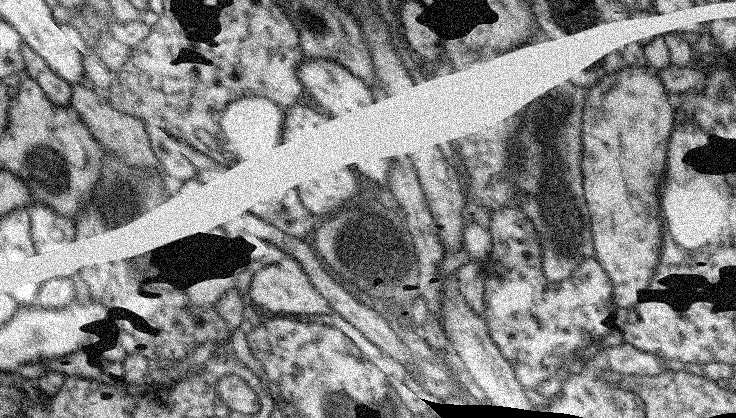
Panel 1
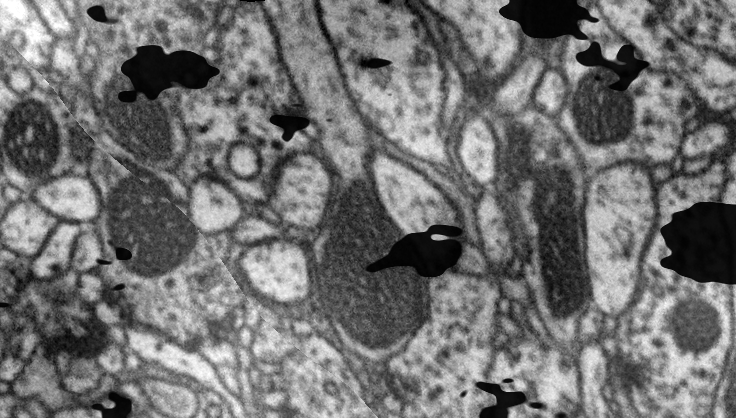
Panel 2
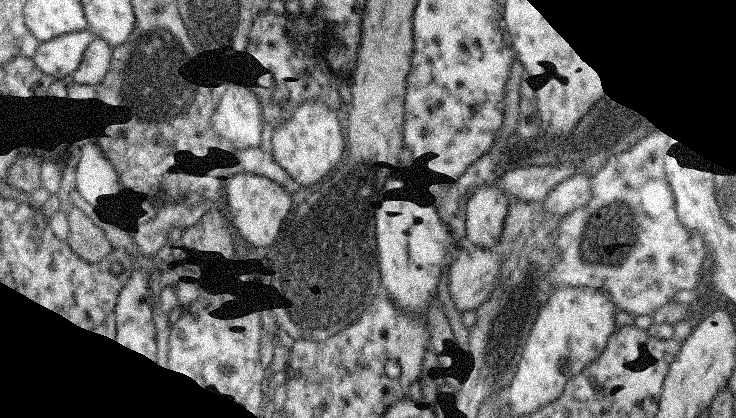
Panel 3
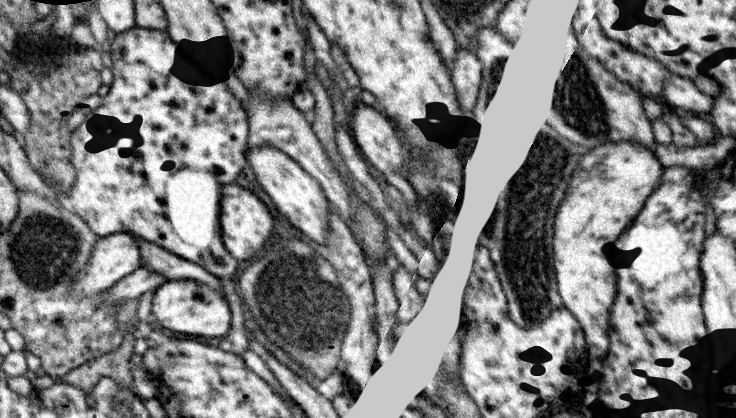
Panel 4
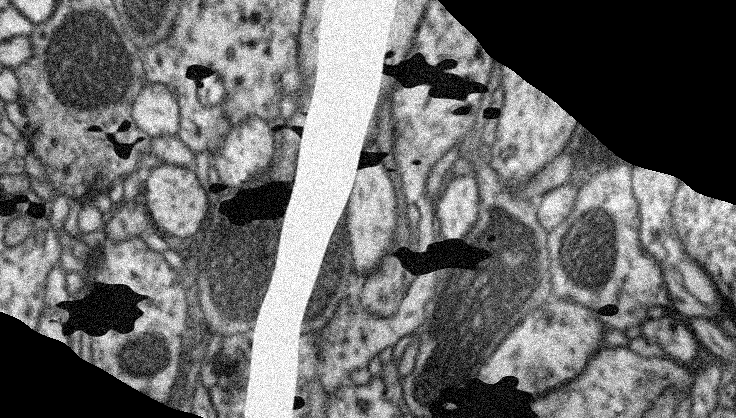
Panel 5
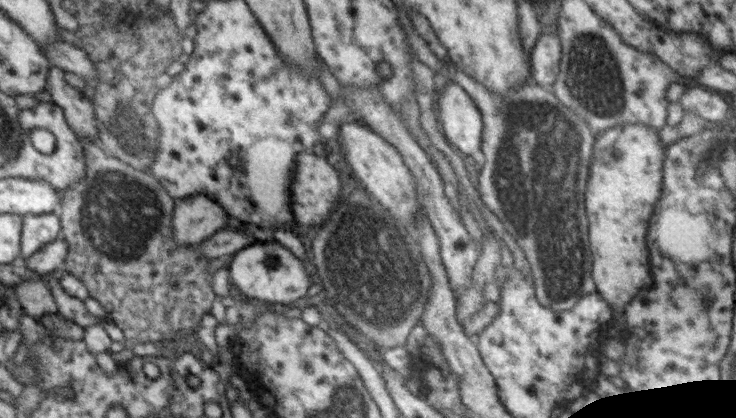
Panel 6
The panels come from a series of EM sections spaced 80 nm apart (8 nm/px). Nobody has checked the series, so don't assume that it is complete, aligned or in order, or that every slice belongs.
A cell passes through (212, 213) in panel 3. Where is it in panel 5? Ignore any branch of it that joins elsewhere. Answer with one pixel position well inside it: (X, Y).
(130, 220)

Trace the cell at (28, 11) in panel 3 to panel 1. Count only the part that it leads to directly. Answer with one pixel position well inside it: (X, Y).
(9, 243)

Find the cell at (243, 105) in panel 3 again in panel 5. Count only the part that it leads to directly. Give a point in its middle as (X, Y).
(156, 113)

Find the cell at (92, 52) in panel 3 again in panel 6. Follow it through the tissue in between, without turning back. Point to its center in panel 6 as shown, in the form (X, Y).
(53, 256)

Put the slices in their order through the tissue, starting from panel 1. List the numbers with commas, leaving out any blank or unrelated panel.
1, 4, 6, 5, 2, 3

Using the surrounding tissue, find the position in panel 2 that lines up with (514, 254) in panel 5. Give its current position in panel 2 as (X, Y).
(543, 151)

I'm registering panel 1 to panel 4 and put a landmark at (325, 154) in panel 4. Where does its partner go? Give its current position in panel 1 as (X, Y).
(383, 62)

